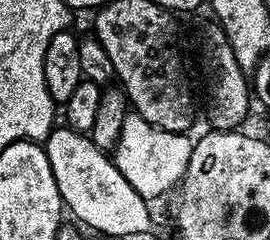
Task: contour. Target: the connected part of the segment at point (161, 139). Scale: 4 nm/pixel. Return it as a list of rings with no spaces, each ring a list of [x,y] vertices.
[[[130,114],[123,123],[122,134],[116,144],[113,160],[124,178],[134,186],[134,190],[147,202],[154,201],[155,196],[177,187],[184,179],[190,154],[192,153],[193,137],[183,132],[167,132],[140,116]]]

